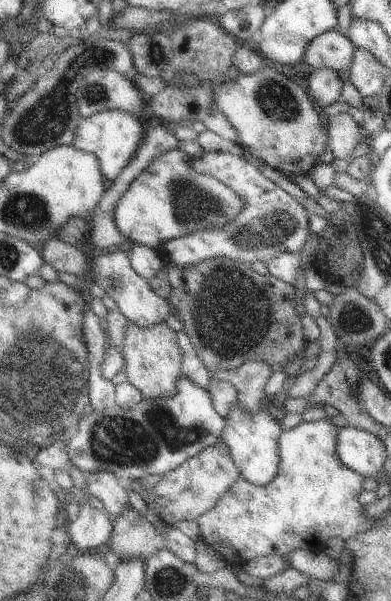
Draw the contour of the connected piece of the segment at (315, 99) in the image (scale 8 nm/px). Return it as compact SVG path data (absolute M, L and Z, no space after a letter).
M316 68L308 79L309 99L322 110L339 101L343 89L340 75L334 69Z

